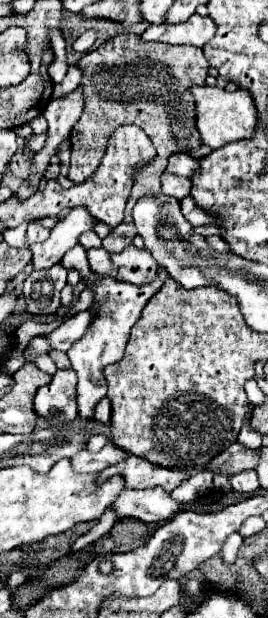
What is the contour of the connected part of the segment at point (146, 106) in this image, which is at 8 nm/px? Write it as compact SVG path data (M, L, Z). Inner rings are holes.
M118 33L102 43L96 51L88 51L78 67L84 69L80 85L84 85L84 111L70 133L72 161L68 179L72 183L84 183L98 167L106 151L106 141L122 125L138 125L150 137L156 147L156 157L150 165L136 167L134 197L126 205L124 221L110 231L104 239L104 249L110 253L124 251L136 237L132 221L132 207L144 193L160 191L160 175L166 169L168 159L174 153L190 153L200 149L200 133L196 131L192 87L204 85L208 77L208 61L200 47L188 45L164 45L156 41L142 41L140 35Z

